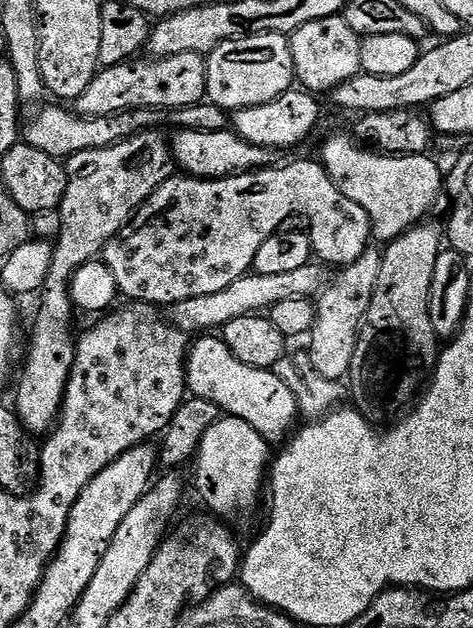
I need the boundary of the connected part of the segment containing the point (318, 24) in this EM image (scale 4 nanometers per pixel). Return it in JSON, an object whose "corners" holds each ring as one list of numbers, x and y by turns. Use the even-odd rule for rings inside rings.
{"corners":[[345,16,325,17,312,23,304,23,304,27,289,34,289,38,294,75,303,90,315,95,326,95,340,83,362,72,362,38,356,31,352,31,352,27,348,27]]}

